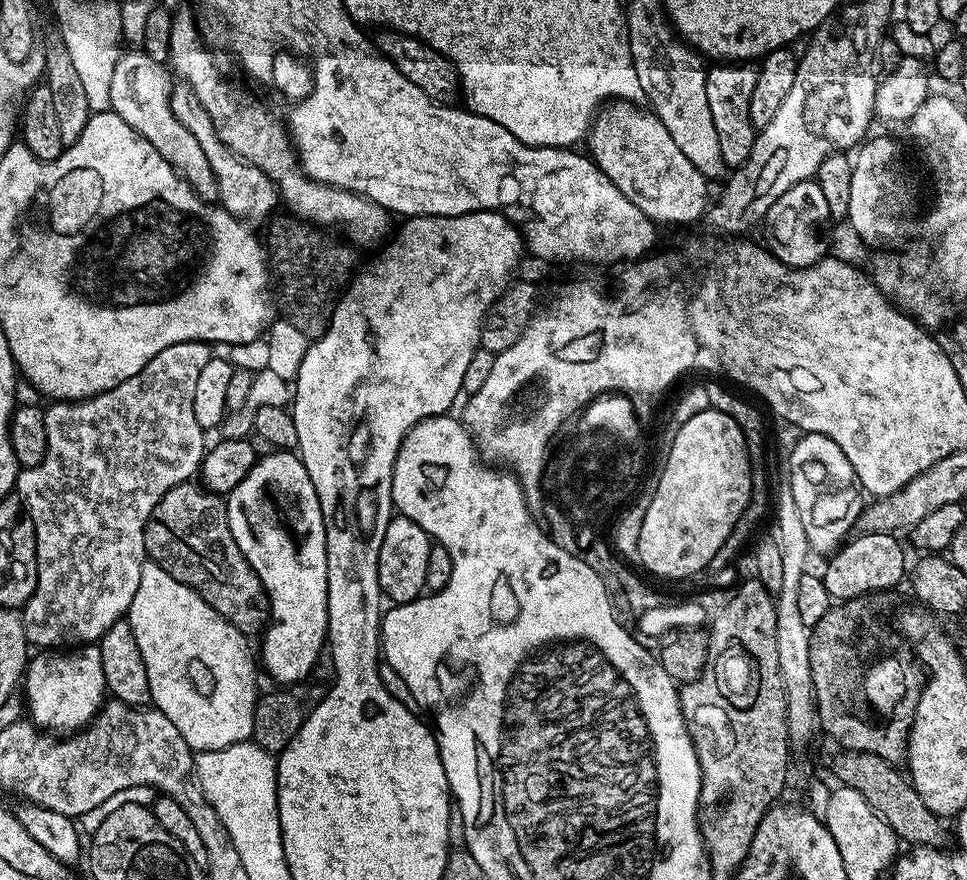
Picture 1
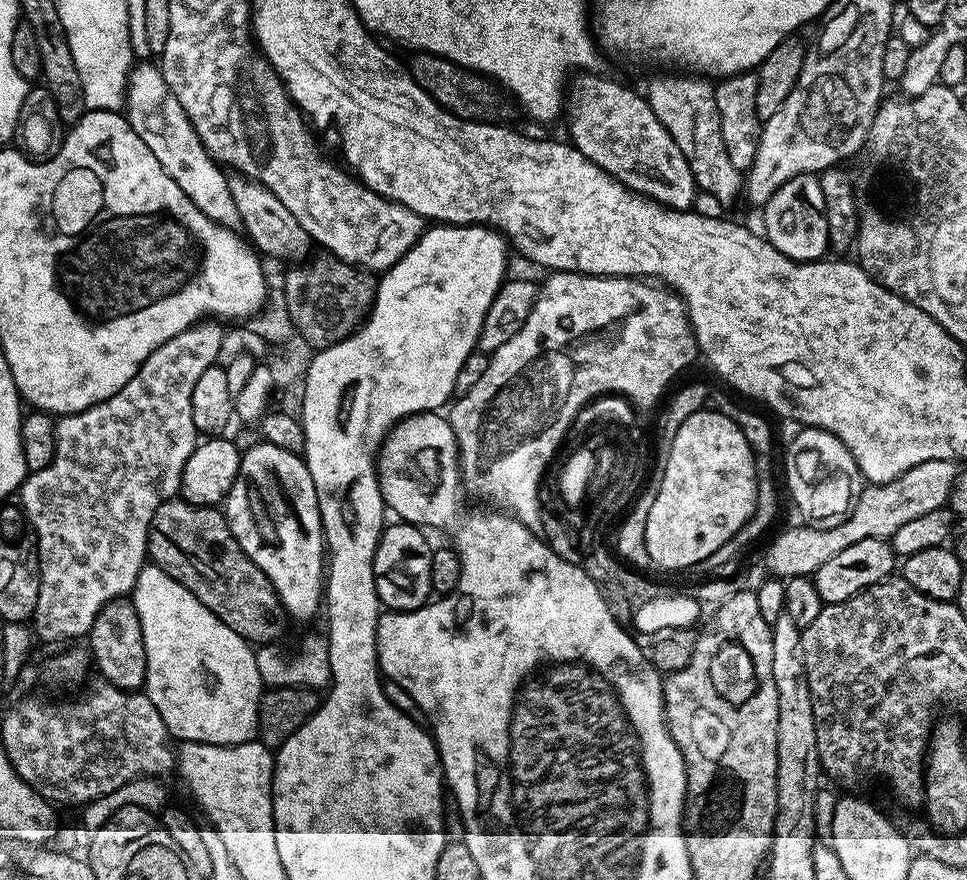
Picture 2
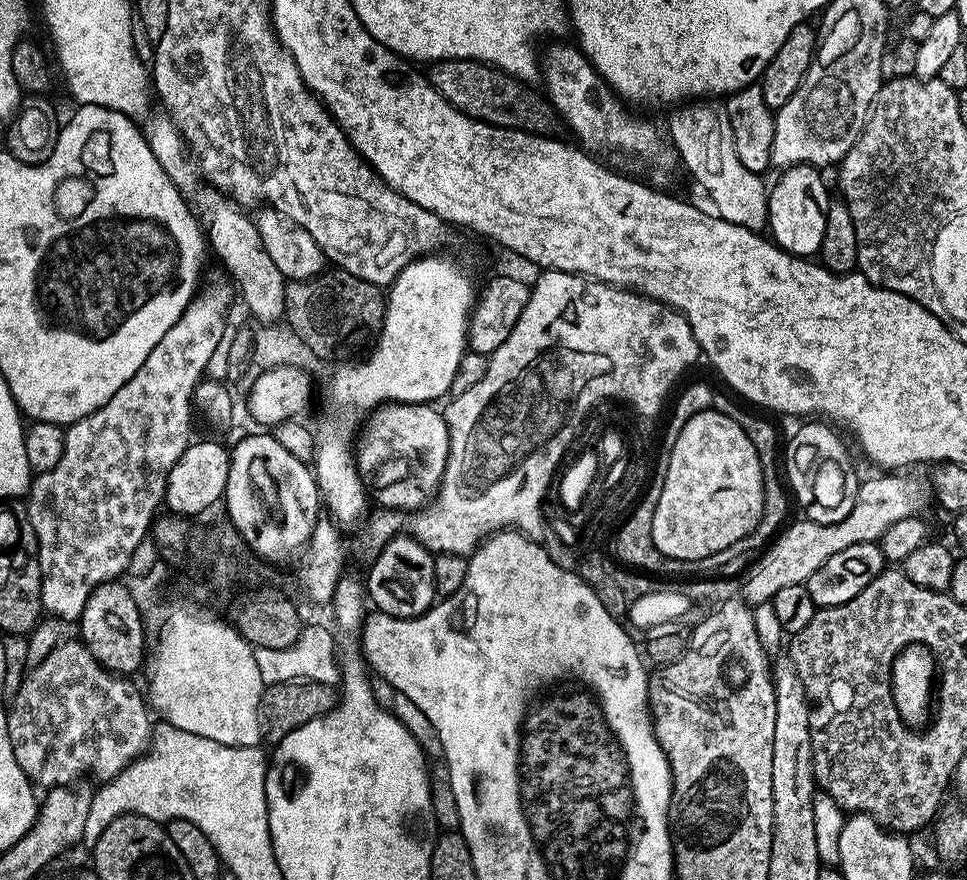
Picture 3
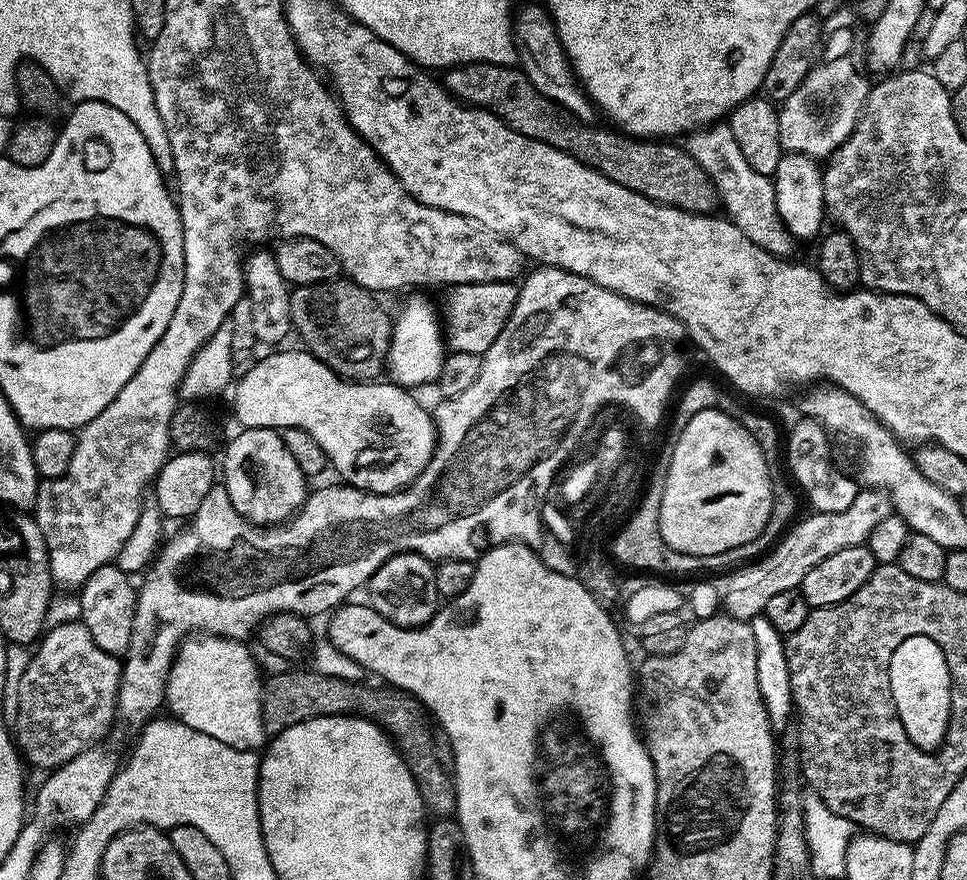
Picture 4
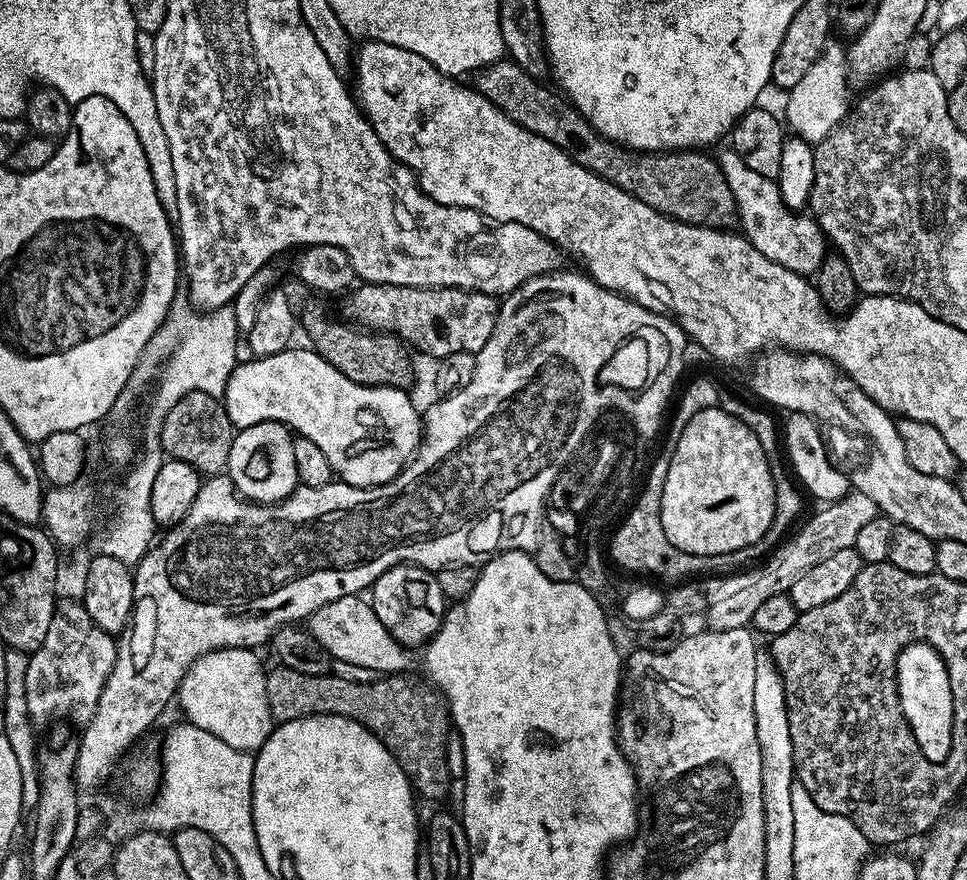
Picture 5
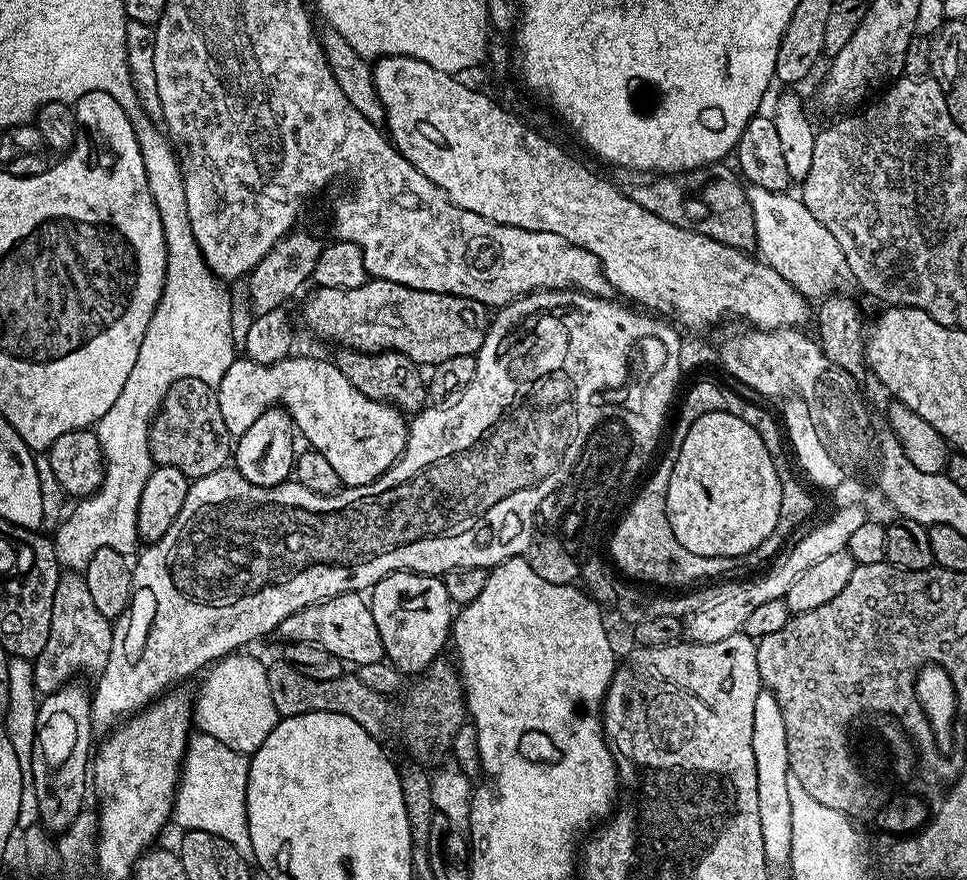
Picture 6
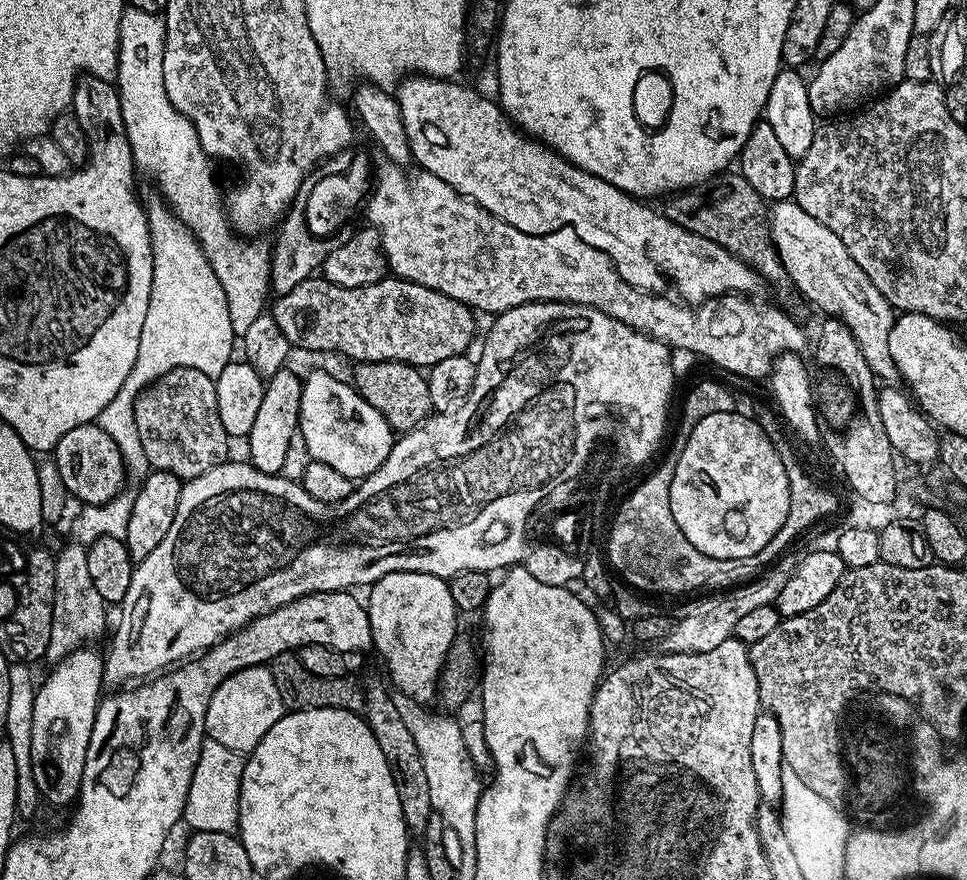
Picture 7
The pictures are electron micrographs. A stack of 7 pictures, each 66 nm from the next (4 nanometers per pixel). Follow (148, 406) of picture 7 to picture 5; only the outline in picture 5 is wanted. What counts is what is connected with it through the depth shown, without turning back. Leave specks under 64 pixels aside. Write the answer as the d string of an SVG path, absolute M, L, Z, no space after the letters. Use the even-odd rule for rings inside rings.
M190 392L178 398L160 424L160 446L165 457L186 462L201 474L220 474L227 469L234 429L217 397Z

